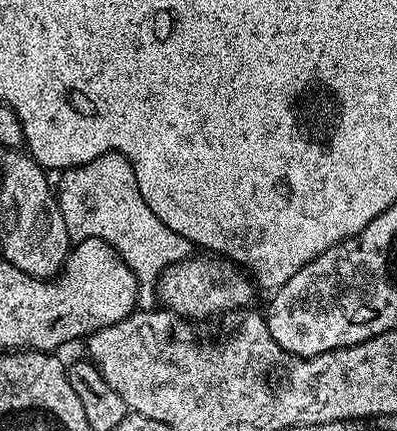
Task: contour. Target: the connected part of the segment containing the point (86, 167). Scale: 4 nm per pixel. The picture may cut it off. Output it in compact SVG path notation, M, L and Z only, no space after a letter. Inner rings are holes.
M106 153L89 163L79 165L75 169L62 170L63 177L57 181L57 196L61 215L65 215L65 227L69 231L72 242L84 241L85 239L101 239L109 243L119 252L119 257L133 271L133 275L139 284L139 304L138 308L143 311L150 311L157 305L157 286L161 275L173 263L184 261L192 256L193 246L177 231L169 231L161 219L149 211L149 203L141 195L141 187L137 187L137 175L133 175L133 167L123 158L120 153Z

